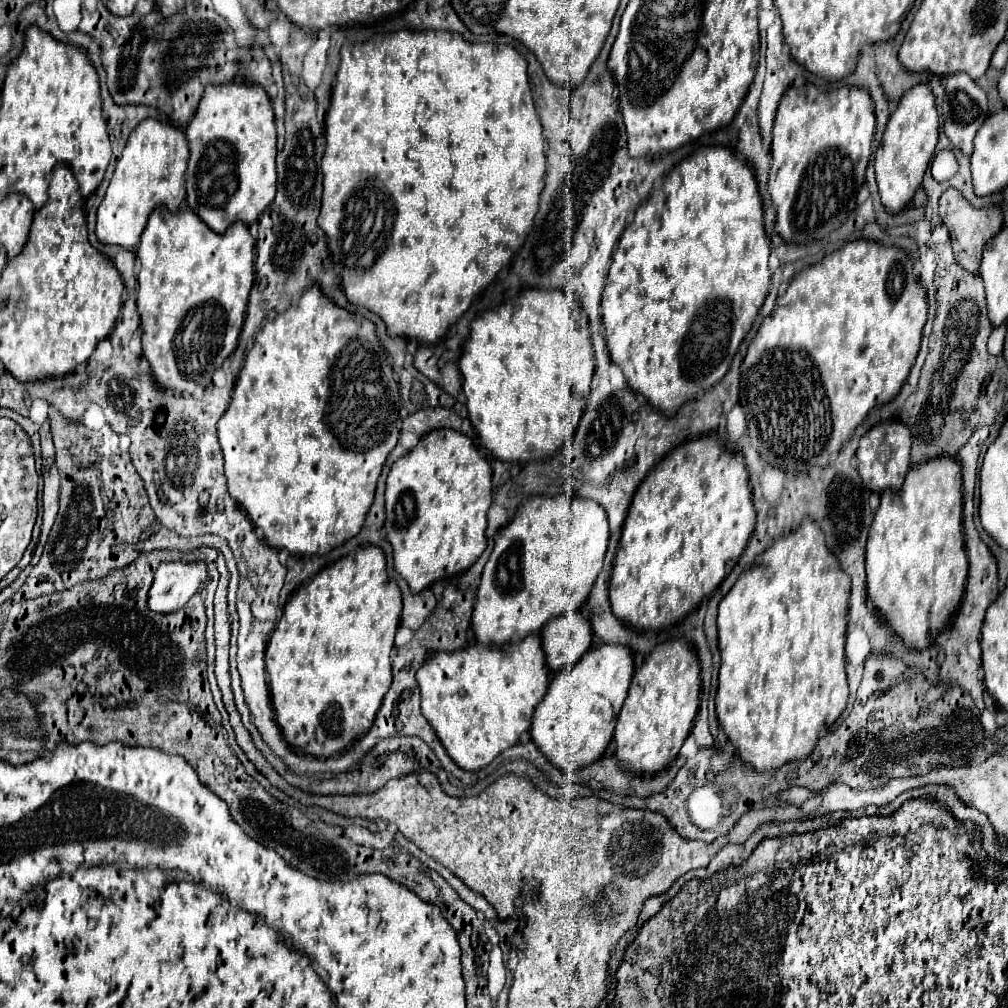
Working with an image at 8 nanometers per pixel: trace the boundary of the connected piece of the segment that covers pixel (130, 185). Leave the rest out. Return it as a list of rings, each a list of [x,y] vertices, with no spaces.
[[[147,119],[145,123],[137,125],[137,131],[129,135],[129,143],[117,161],[117,169],[107,187],[105,199],[97,209],[97,239],[101,243],[135,249],[155,207],[163,205],[171,213],[177,213],[185,199],[187,157],[189,147],[181,129],[157,119]]]

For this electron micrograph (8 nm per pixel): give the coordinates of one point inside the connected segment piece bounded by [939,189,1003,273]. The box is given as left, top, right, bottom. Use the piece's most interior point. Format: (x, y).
(970, 228)

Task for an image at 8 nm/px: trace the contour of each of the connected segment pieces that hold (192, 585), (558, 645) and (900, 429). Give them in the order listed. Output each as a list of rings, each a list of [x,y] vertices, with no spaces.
[[[161,563],[155,571],[147,605],[155,613],[173,613],[181,609],[193,593],[203,589],[205,579],[205,563]]]
[[[579,611],[551,619],[541,631],[541,649],[545,651],[547,667],[551,671],[573,667],[589,649],[591,639],[593,631],[589,621]]]
[[[897,421],[877,423],[869,433],[861,437],[857,449],[857,459],[859,459],[857,469],[863,485],[873,493],[883,493],[885,489],[899,491],[909,471],[909,449],[911,449],[911,431],[907,425]]]

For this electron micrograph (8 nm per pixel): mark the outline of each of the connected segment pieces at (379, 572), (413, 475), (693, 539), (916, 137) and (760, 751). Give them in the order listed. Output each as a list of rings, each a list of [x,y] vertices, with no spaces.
[[[371,545],[345,557],[343,565],[333,563],[317,573],[293,593],[283,609],[283,617],[265,651],[265,669],[269,675],[275,723],[285,741],[305,755],[321,759],[339,755],[369,731],[375,721],[383,695],[391,687],[391,651],[401,615],[401,591],[397,585],[387,585],[387,581],[383,549]]]
[[[435,429],[421,437],[419,445],[399,457],[387,477],[385,531],[393,545],[395,571],[409,583],[411,591],[423,591],[439,579],[461,575],[485,551],[487,511],[491,507],[491,467],[475,449],[473,441],[459,431]]]
[[[713,435],[683,443],[651,469],[629,507],[609,585],[615,617],[641,631],[685,619],[737,565],[753,529],[755,509],[741,453],[725,451]]]
[[[927,85],[911,87],[909,93],[905,93],[903,99],[899,101],[897,111],[891,115],[885,135],[875,153],[875,175],[877,175],[879,195],[881,203],[889,213],[899,213],[911,203],[935,153],[937,135],[939,135],[939,115],[935,109],[935,97],[931,89]]]
[[[805,519],[797,531],[777,539],[737,579],[719,603],[719,689],[717,717],[723,733],[733,743],[739,759],[755,771],[773,771],[785,763],[805,759],[819,737],[839,719],[849,699],[845,677],[849,577],[825,547],[825,535],[815,521]]]

